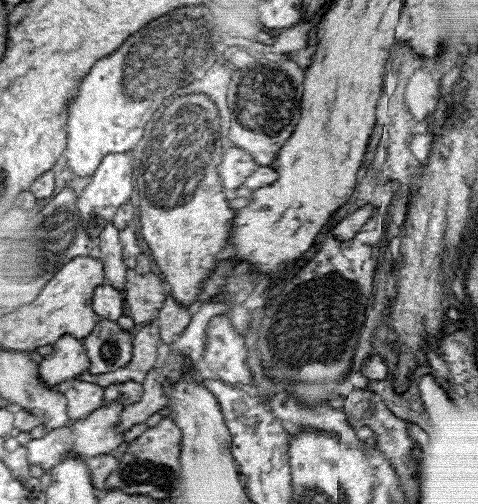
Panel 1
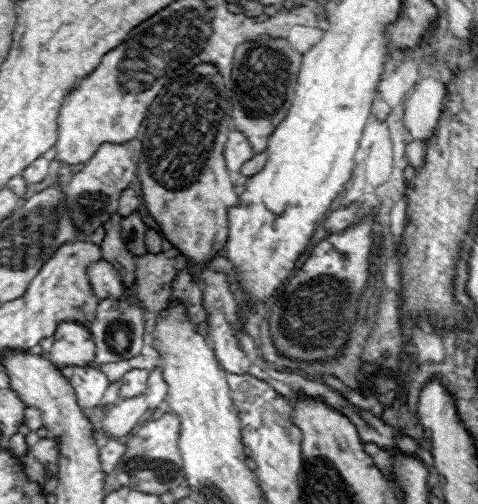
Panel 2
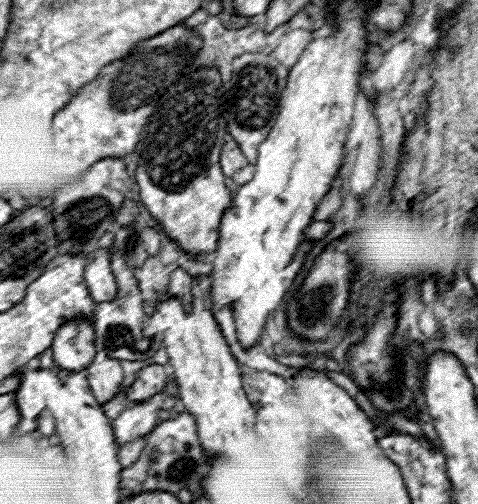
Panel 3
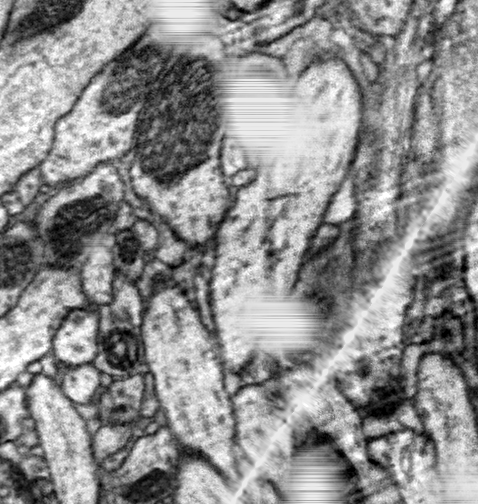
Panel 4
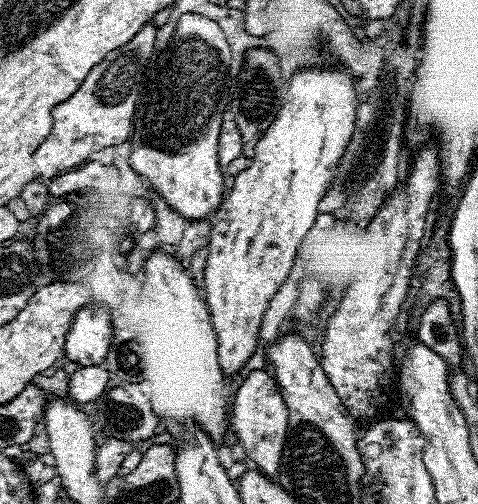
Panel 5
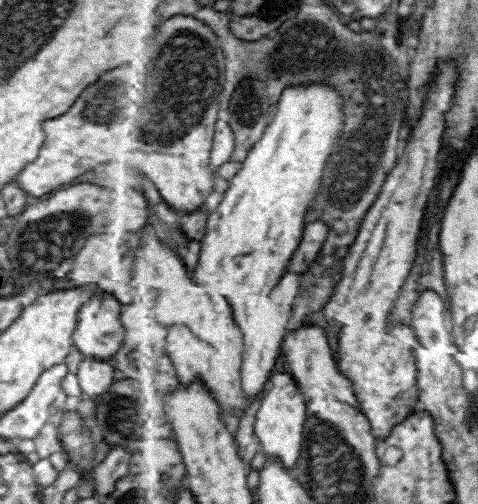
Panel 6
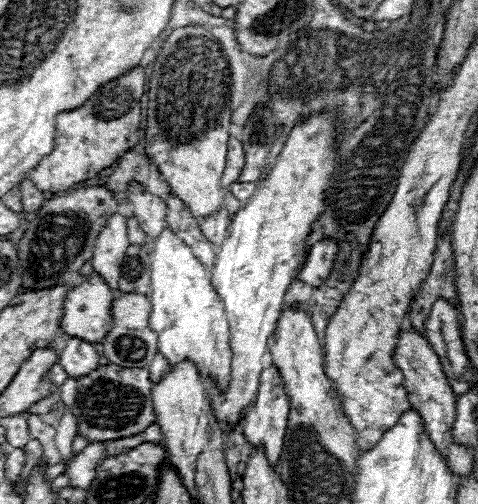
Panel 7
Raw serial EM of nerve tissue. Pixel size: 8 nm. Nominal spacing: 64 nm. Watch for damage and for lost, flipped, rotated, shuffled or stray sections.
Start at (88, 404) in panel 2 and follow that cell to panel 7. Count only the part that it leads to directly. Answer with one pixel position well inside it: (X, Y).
(78, 359)

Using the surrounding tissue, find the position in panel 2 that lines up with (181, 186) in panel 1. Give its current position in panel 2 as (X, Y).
(189, 170)

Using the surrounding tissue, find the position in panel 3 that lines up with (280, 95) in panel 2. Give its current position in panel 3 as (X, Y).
(270, 101)

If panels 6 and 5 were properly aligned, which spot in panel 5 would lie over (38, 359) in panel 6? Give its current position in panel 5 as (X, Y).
(31, 360)

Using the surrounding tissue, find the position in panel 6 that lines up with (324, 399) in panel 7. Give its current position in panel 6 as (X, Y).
(338, 395)

